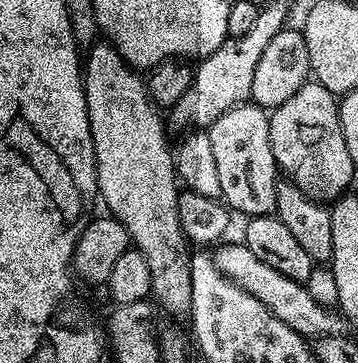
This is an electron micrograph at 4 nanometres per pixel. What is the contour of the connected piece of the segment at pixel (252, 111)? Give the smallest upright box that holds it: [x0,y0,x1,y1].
[207,103,279,218]

